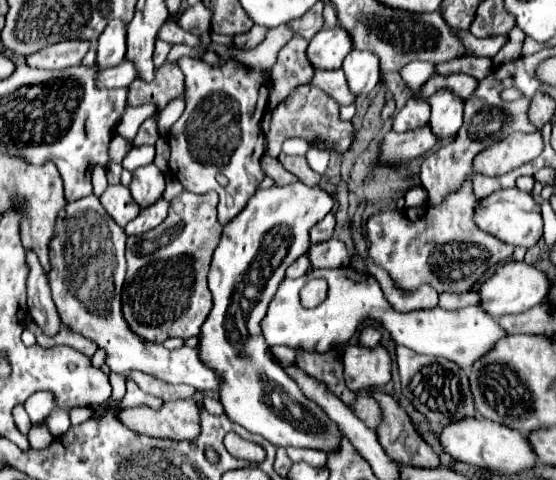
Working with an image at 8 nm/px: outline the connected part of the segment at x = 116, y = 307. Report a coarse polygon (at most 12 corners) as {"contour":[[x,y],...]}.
{"contour":[[96,195],[56,217],[48,281],[62,325],[114,373],[216,391],[196,349],[122,315],[128,235]]}

